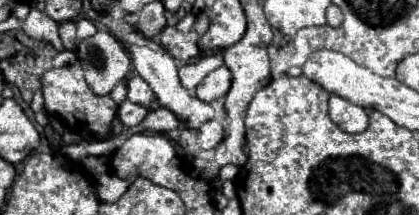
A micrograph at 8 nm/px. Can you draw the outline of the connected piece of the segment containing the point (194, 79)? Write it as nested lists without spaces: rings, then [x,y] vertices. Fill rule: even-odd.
[[[210,56],[210,58],[202,58],[202,62],[190,62],[190,64],[182,64],[178,68],[178,76],[180,76],[180,82],[186,90],[194,90],[204,78],[208,72],[212,72],[214,68],[220,68],[222,66],[222,60],[220,56]]]

